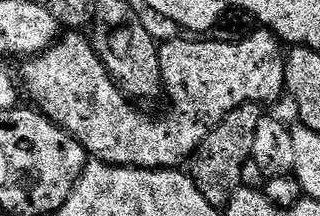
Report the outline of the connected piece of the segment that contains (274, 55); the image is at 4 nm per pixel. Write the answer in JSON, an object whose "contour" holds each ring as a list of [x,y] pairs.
{"contour":[[[265,27],[255,28],[253,33],[248,35],[248,39],[244,39],[240,43],[220,43],[213,39],[186,39],[190,41],[162,41],[158,46],[158,58],[160,59],[160,71],[162,72],[162,87],[165,96],[170,96],[170,110],[163,117],[149,117],[146,113],[141,113],[139,106],[132,103],[131,98],[119,89],[116,82],[111,79],[110,73],[104,67],[104,63],[98,57],[98,52],[95,51],[93,44],[89,40],[82,38],[83,34],[78,31],[70,31],[65,34],[57,43],[50,46],[36,57],[23,60],[22,73],[20,69],[20,85],[30,96],[29,104],[38,112],[43,113],[49,121],[55,121],[59,127],[69,131],[77,141],[86,149],[87,154],[95,162],[103,165],[119,165],[125,169],[178,169],[182,164],[189,162],[194,156],[195,151],[200,147],[203,139],[210,134],[217,125],[224,119],[224,115],[228,115],[228,111],[236,111],[236,107],[241,105],[262,105],[266,101],[274,101],[278,96],[287,92],[285,85],[285,65],[286,58],[284,56],[283,42],[279,41],[269,29]]]}

